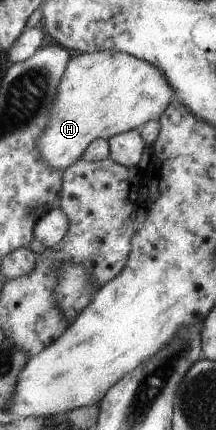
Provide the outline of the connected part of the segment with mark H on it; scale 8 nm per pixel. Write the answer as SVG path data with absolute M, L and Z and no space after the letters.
M97 50L94 52L72 53L67 61L65 71L57 85L57 93L53 105L49 109L49 119L45 123L43 133L35 139L35 149L55 171L65 171L71 163L81 158L81 153L87 143L101 138L107 141L112 135L142 126L146 121L157 120L169 101L175 98L175 93L167 79L159 69L149 65L147 61L129 55L125 52Z

